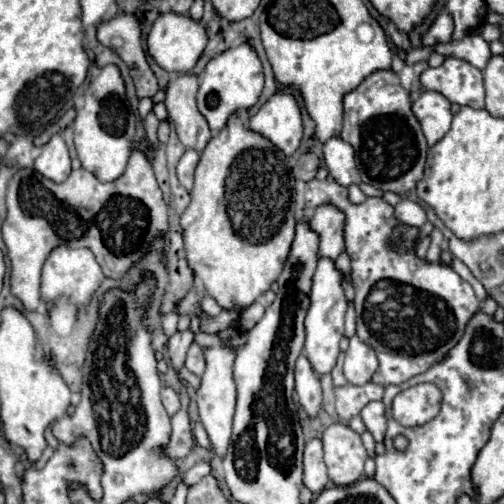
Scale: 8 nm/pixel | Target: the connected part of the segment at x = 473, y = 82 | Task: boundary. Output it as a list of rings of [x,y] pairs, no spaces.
[[[448,56],[442,66],[420,74],[422,90],[434,90],[460,106],[484,108],[483,75],[466,60]]]

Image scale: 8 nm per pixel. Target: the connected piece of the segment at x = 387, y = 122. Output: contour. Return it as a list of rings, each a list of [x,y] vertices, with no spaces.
[[[378,70],[370,74],[358,88],[344,96],[342,140],[350,142],[356,150],[356,164],[362,182],[376,188],[406,194],[412,190],[424,172],[426,138],[416,116],[410,110],[410,94],[392,70]]]

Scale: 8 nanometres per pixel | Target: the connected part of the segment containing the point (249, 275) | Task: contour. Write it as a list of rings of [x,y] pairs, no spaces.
[[[232,114],[228,124],[200,152],[194,188],[190,192],[192,200],[180,222],[188,264],[204,284],[206,292],[222,308],[242,310],[244,306],[250,306],[280,276],[294,240],[294,194],[294,176],[286,166],[284,152],[280,152],[266,136],[246,128],[238,114]]]

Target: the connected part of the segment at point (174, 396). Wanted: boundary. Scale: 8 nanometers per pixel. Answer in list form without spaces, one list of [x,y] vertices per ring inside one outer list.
[[[164,386],[162,388],[162,404],[164,404],[166,412],[170,416],[174,416],[180,410],[180,396],[178,396],[178,392],[174,388],[170,388],[170,386]]]

